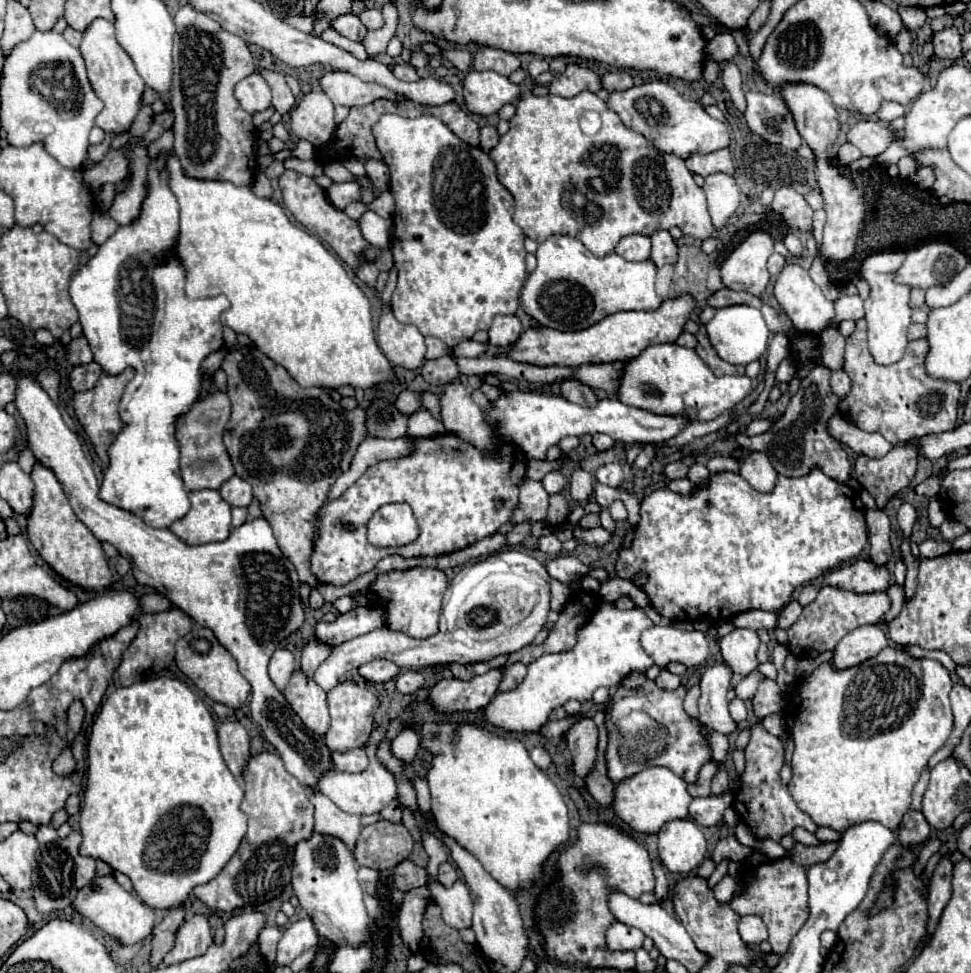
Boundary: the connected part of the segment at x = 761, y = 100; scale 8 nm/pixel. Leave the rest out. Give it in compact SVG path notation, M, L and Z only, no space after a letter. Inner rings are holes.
M746 92L748 108L744 118L750 130L766 142L780 144L788 150L798 150L802 138L794 126L792 114L776 92Z

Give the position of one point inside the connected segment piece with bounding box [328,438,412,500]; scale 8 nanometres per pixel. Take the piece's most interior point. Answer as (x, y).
(373, 449)

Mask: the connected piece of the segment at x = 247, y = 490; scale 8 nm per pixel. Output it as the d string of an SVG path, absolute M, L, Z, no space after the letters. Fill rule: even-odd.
M238 476L226 480L218 492L230 506L248 506L252 502L252 486Z

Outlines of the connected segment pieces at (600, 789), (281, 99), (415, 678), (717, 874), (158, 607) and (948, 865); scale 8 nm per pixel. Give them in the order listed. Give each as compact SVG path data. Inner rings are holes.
M596 712L594 722L596 722L596 726L600 728L598 754L596 754L596 764L594 764L592 772L584 778L584 782L586 782L586 788L588 788L588 792L592 794L592 798L594 798L600 806L608 808L608 806L612 804L612 788L614 788L614 784L612 784L612 780L608 778L608 772L606 772L606 758L604 758L604 754L606 754L604 712Z
M258 70L258 74L262 74L262 76L266 78L268 86L272 88L272 96L274 96L272 106L274 106L280 114L288 114L288 112L296 106L296 98L294 98L294 94L290 92L284 76L278 74L278 72L272 72L272 70Z
M406 670L406 672L398 674L398 678L396 678L396 690L400 694L414 694L422 684L424 684L422 674L418 674L414 670Z
M722 860L722 862L716 866L716 870L712 872L712 876L708 878L708 888L714 888L714 886L726 876L726 872L728 872L728 860Z
M146 594L142 598L142 612L162 612L166 608L170 608L172 604L162 596L162 594Z
M950 854L942 856L940 864L936 866L934 874L932 874L932 882L930 882L930 926L928 926L928 934L934 932L938 918L946 906L946 902L952 896L952 870L954 870L954 862L950 860Z

